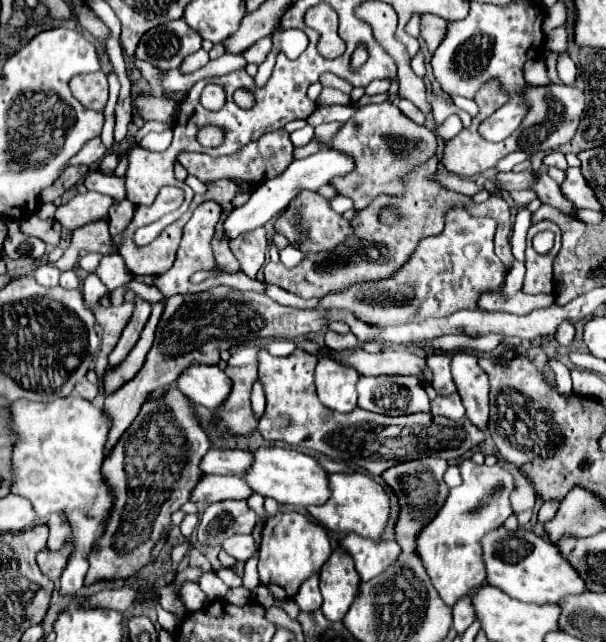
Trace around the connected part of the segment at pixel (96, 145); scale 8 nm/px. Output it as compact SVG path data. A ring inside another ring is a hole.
M93 138L67 164L87 164L87 166L91 166L99 158L103 158L103 154L105 154L105 146L103 146L101 138Z

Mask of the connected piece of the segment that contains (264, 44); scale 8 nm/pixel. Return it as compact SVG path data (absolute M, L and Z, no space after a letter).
M265 36L257 44L253 44L247 52L243 52L243 56L247 58L247 62L253 62L253 64L259 66L259 64L265 62L267 54L271 52L271 48L273 48L273 40L271 40L271 36Z

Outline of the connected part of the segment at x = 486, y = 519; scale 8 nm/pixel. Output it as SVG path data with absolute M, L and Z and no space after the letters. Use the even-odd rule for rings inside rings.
M463 458L459 462L459 470L463 484L451 488L443 508L419 532L415 548L431 578L431 584L447 606L453 606L461 596L485 580L481 536L491 532L491 528L501 526L513 514L509 494L515 490L515 480L507 468L499 464L479 466L469 458Z

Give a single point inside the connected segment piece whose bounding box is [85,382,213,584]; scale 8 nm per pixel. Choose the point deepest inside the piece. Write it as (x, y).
(152, 469)

